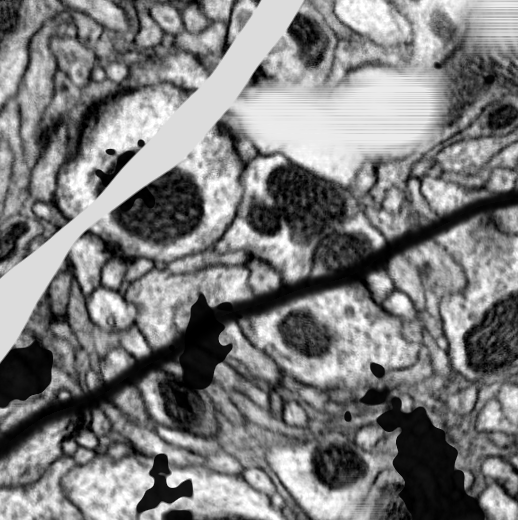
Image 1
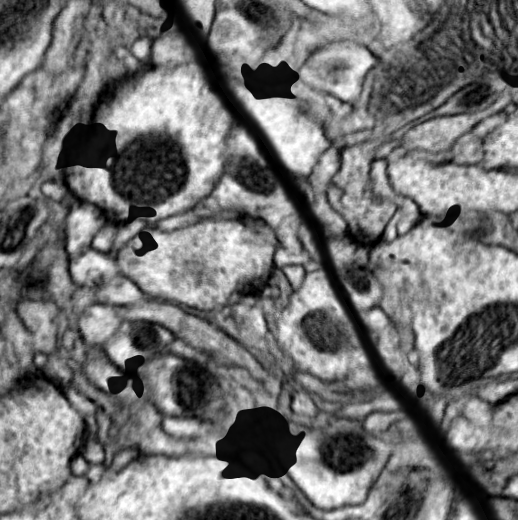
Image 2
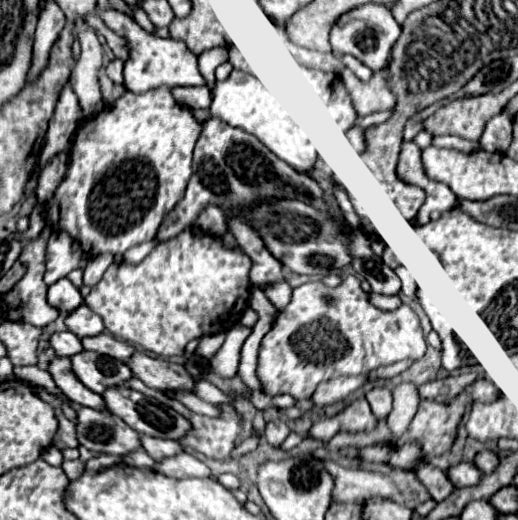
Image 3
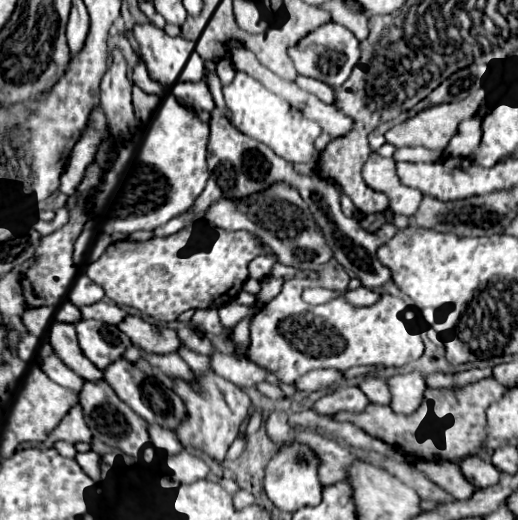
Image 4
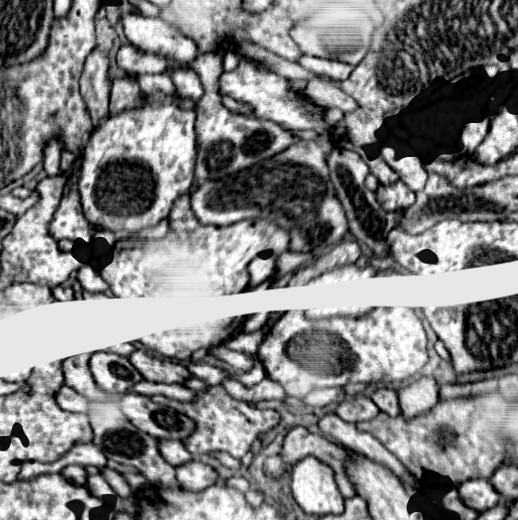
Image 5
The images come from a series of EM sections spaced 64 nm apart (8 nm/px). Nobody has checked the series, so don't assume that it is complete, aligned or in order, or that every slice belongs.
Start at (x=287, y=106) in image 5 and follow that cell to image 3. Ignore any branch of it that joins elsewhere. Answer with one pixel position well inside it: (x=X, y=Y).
(x=286, y=126)

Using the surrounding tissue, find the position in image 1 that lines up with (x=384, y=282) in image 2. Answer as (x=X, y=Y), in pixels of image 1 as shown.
(x=403, y=263)

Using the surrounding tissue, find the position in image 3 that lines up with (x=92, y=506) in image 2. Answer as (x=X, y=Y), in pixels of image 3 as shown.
(x=66, y=495)

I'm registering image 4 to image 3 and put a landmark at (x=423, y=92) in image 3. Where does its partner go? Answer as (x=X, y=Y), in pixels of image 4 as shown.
(x=390, y=106)

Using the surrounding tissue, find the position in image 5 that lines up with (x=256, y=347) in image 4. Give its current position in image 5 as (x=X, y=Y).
(x=268, y=372)

